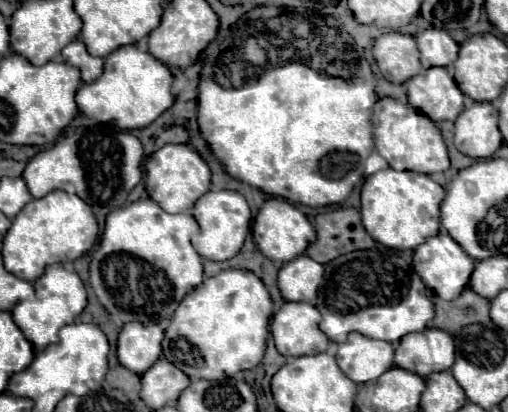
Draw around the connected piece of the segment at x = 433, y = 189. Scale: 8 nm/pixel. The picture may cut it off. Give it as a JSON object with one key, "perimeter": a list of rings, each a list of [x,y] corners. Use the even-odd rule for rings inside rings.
{"perimeter":[[[384,169],[366,177],[362,187],[362,223],[370,237],[390,249],[416,249],[428,237],[434,237],[440,229],[440,203],[444,189],[428,175],[414,171]]]}

